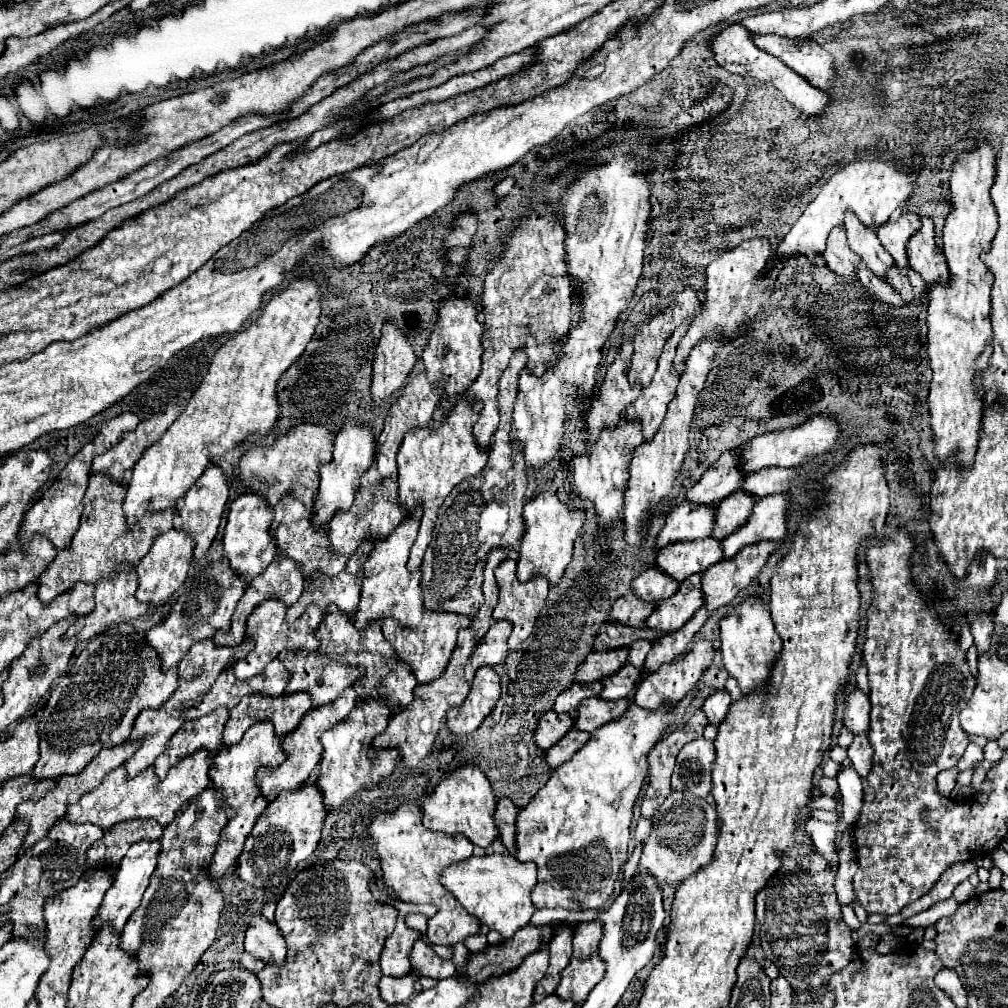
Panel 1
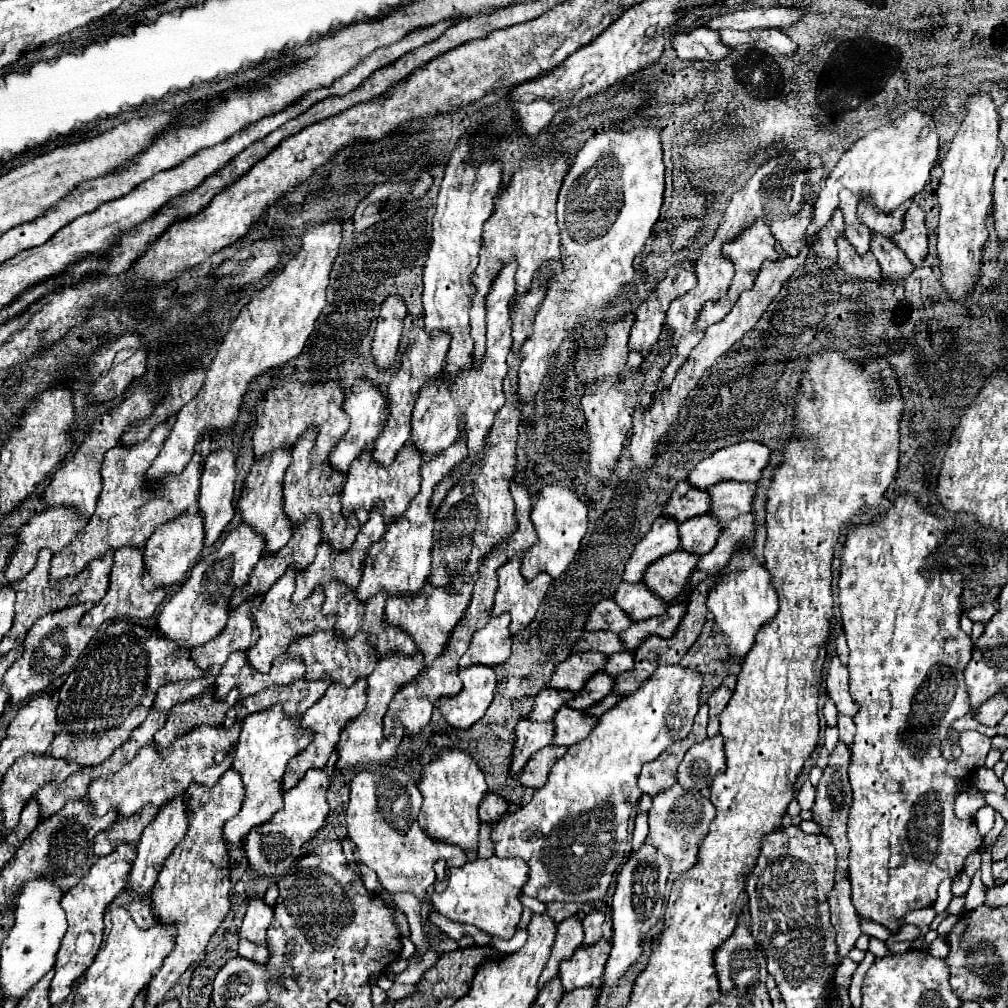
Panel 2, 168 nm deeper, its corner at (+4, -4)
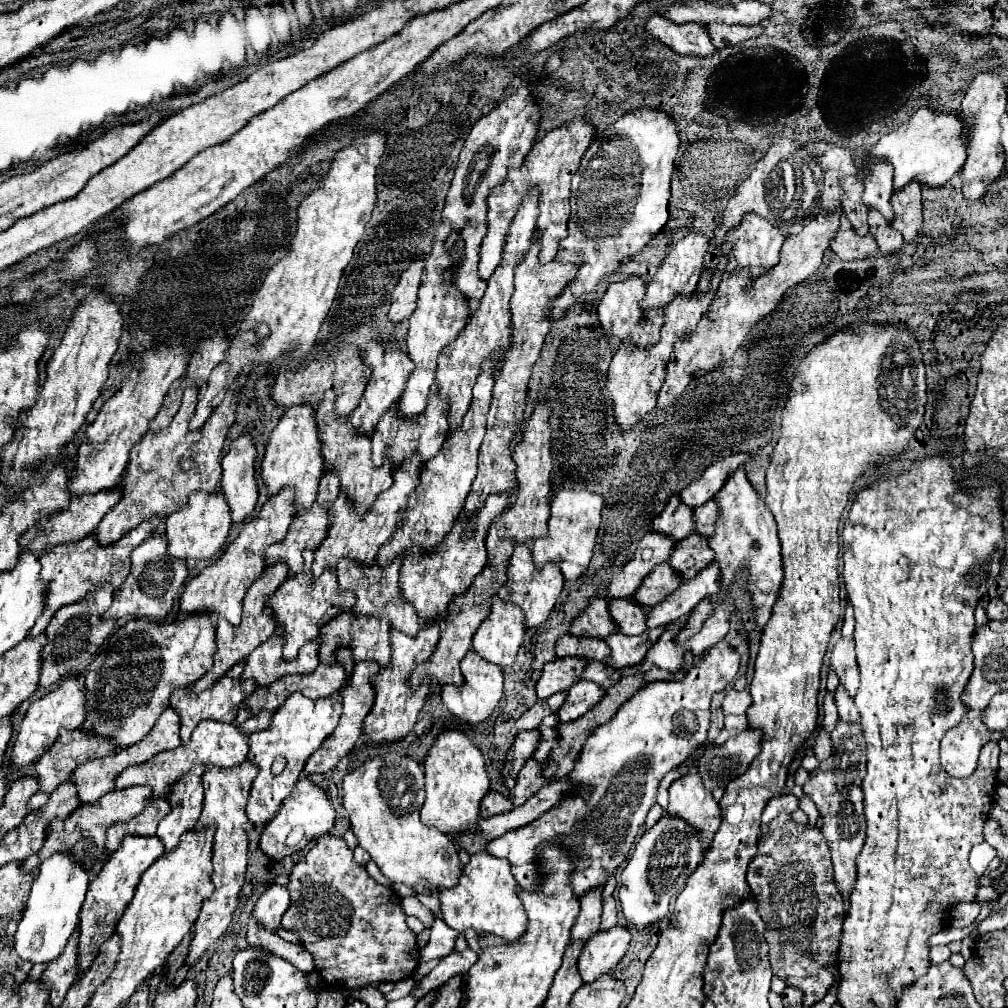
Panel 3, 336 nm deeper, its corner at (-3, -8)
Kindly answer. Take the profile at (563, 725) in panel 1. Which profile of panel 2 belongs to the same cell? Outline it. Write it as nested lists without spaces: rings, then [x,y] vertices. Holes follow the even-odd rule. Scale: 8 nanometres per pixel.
[[[519,720],[515,726],[515,744],[513,744],[513,758],[509,772],[515,776],[521,772],[525,762],[541,748],[549,746],[553,742],[553,724],[545,722],[531,722],[531,720]]]

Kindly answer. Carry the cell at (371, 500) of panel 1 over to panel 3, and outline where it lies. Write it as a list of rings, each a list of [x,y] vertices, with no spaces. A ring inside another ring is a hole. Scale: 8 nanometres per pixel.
[[[430,396],[428,408],[416,420],[412,420],[412,424],[400,424],[400,420],[396,420],[394,410],[386,412],[380,418],[380,424],[376,424],[376,432],[372,436],[372,462],[376,466],[382,466],[384,458],[388,458],[392,464],[392,470],[396,470],[402,466],[404,460],[418,454],[420,472],[422,472],[426,462],[432,460],[440,452],[440,446],[444,444],[446,436],[448,436],[448,422],[444,420],[444,404],[440,404],[440,400],[436,400],[436,396]]]

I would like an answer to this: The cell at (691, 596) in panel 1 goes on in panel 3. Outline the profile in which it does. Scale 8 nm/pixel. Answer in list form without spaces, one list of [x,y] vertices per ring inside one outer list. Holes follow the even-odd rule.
[[[666,626],[652,628],[648,632],[642,632],[640,636],[626,636],[626,634],[614,634],[608,636],[608,646],[612,648],[612,656],[608,658],[608,664],[622,664],[624,668],[636,666],[644,660],[648,648],[656,644],[656,640],[662,636]]]

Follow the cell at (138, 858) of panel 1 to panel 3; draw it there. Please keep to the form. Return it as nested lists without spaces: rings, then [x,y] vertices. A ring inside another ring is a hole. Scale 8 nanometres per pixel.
[[[194,768],[176,784],[172,790],[172,796],[168,796],[168,802],[172,806],[172,812],[160,820],[156,836],[164,844],[164,854],[172,852],[178,844],[182,834],[190,832],[202,812],[202,800],[204,800],[204,790],[202,790],[202,768]]]

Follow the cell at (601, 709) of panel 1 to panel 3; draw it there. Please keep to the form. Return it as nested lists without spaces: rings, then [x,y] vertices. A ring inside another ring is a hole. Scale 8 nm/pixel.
[[[550,714],[542,720],[542,724],[538,728],[542,734],[542,740],[540,740],[540,748],[534,752],[536,760],[546,760],[550,756],[550,752],[560,744],[558,726],[560,726],[560,718],[556,714]]]

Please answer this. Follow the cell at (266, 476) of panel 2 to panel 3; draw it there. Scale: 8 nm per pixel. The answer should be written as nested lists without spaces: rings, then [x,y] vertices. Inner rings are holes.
[[[292,406],[272,430],[270,440],[266,444],[266,454],[262,458],[262,480],[268,488],[270,496],[276,496],[282,488],[294,488],[294,508],[296,512],[308,510],[318,494],[318,482],[322,478],[322,464],[320,464],[320,440],[316,436],[316,422],[314,410],[308,406]]]

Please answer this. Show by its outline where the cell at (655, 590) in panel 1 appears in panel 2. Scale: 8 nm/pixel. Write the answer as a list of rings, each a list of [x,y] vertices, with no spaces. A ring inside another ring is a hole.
[[[643,582],[619,584],[613,600],[617,602],[617,606],[623,612],[627,612],[631,616],[633,622],[661,616],[665,612],[665,602],[661,602],[653,592],[649,592]]]

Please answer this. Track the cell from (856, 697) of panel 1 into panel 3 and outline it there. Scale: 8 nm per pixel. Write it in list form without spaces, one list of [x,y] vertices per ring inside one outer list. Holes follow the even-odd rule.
[[[846,638],[838,640],[838,644],[830,654],[830,666],[836,672],[840,684],[850,694],[850,698],[854,698],[858,692],[858,664],[856,664],[852,640],[846,640]]]

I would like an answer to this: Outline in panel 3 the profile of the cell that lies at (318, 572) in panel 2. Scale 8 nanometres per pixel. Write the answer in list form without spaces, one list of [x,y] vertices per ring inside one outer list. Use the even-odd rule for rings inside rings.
[[[408,460],[408,464],[404,464],[404,468],[400,472],[396,472],[394,484],[386,492],[380,494],[380,500],[376,500],[376,504],[372,504],[372,508],[368,510],[368,516],[364,516],[364,520],[360,520],[358,516],[352,516],[352,512],[348,512],[348,504],[344,504],[344,496],[338,496],[336,502],[328,508],[328,518],[330,518],[328,534],[314,552],[312,578],[316,580],[324,572],[324,568],[328,568],[328,566],[334,568],[338,564],[338,560],[342,560],[342,558],[354,560],[360,566],[370,568],[376,560],[376,552],[380,550],[380,546],[386,544],[386,540],[392,536],[398,522],[402,520],[406,504],[408,504],[408,496],[410,496],[410,492],[414,492],[416,486],[418,486],[416,460]]]

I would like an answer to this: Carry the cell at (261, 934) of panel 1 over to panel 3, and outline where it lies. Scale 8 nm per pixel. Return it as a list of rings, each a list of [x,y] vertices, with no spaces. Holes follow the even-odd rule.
[[[272,884],[256,902],[252,916],[262,928],[266,928],[270,932],[278,932],[280,920],[282,920],[284,912],[288,910],[288,906],[290,906],[288,888]]]

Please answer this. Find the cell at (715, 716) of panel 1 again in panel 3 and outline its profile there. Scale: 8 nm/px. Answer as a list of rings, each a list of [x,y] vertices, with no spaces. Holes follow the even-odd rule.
[[[730,690],[722,702],[722,712],[724,714],[744,714],[748,704],[750,704],[750,694],[746,690],[742,692],[736,692],[736,690]]]

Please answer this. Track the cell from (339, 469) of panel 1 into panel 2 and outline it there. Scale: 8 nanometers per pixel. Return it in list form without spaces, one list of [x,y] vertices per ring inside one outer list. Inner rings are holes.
[[[361,378],[361,380],[357,380],[357,384],[351,386],[349,396],[347,396],[345,402],[343,402],[343,410],[345,410],[345,414],[349,416],[351,424],[349,424],[349,430],[345,432],[345,436],[337,442],[337,448],[333,448],[333,452],[329,454],[329,460],[331,460],[331,464],[333,464],[339,472],[347,474],[351,462],[353,462],[363,450],[373,450],[373,444],[375,444],[375,440],[379,438],[379,434],[381,434],[381,430],[383,430],[383,426],[385,426],[385,420],[387,420],[387,416],[389,416],[389,400],[387,400],[387,396],[379,390],[377,384],[373,384],[373,382]]]

